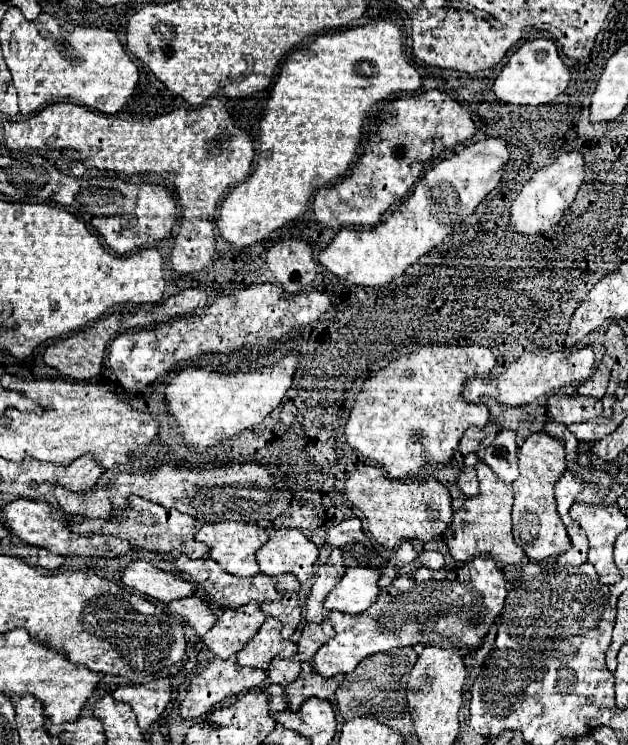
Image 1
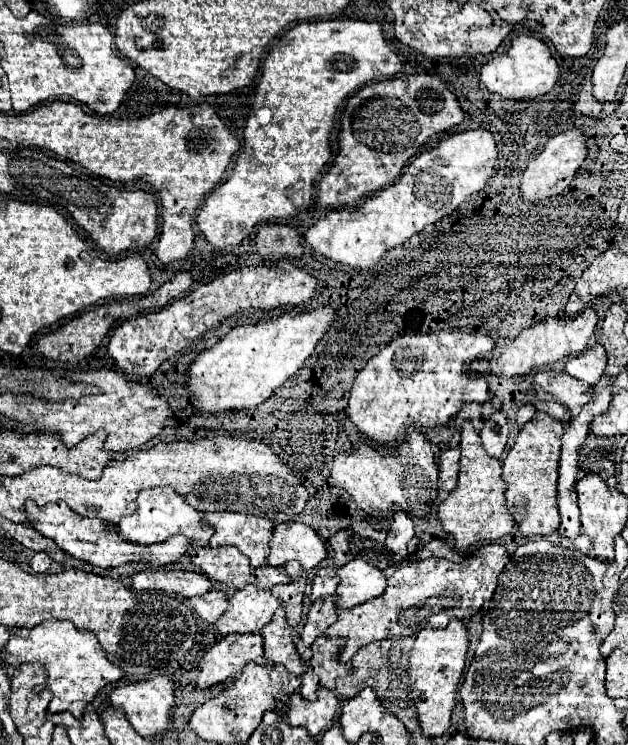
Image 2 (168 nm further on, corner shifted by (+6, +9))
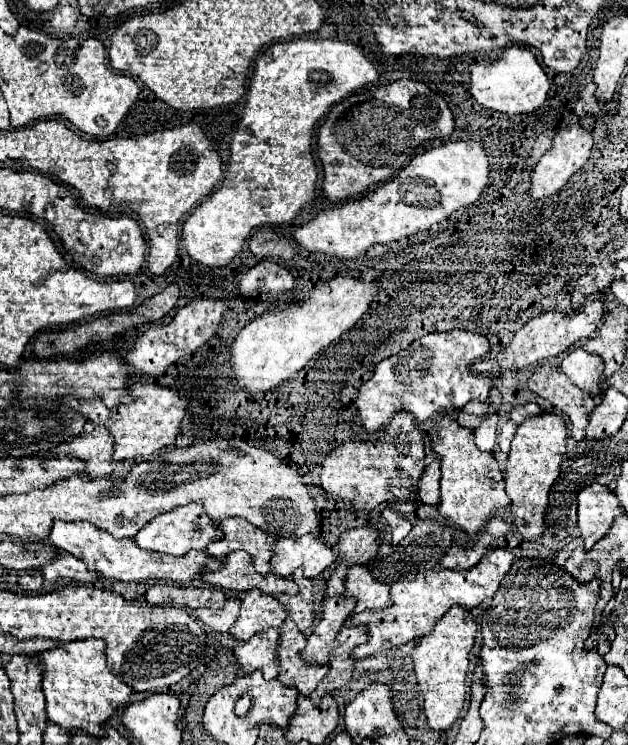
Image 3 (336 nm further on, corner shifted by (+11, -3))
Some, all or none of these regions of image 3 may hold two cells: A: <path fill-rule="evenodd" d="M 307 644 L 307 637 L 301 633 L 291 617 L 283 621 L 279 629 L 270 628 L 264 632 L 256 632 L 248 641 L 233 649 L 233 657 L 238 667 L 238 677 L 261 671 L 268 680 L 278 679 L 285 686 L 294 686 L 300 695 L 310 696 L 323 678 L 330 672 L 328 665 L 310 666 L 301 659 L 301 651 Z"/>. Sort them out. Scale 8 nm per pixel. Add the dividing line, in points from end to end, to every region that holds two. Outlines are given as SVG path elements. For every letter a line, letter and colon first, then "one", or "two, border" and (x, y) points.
A: two, border (278, 629), (275, 651), (277, 663), (276, 678)

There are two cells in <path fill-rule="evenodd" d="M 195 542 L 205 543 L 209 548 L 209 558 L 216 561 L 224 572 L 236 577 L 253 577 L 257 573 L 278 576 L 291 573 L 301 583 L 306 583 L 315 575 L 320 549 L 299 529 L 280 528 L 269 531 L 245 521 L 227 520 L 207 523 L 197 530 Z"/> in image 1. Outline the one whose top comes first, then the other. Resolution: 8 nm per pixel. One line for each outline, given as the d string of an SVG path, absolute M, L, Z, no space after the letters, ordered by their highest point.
M227 520L217 523L207 523L197 530L195 542L205 543L209 548L209 558L216 561L224 572L236 577L253 577L259 573L256 551L268 542L269 531L245 521Z
M280 528L256 551L259 573L278 576L291 573L301 583L315 575L320 549L299 529Z

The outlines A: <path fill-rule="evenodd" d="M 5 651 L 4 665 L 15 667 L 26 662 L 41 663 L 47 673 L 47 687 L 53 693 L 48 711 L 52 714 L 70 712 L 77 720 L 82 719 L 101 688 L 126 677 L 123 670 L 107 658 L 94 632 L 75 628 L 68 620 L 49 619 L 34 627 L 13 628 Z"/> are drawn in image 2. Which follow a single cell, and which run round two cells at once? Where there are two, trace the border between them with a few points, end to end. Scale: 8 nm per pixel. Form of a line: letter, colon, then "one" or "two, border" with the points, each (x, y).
A: one

